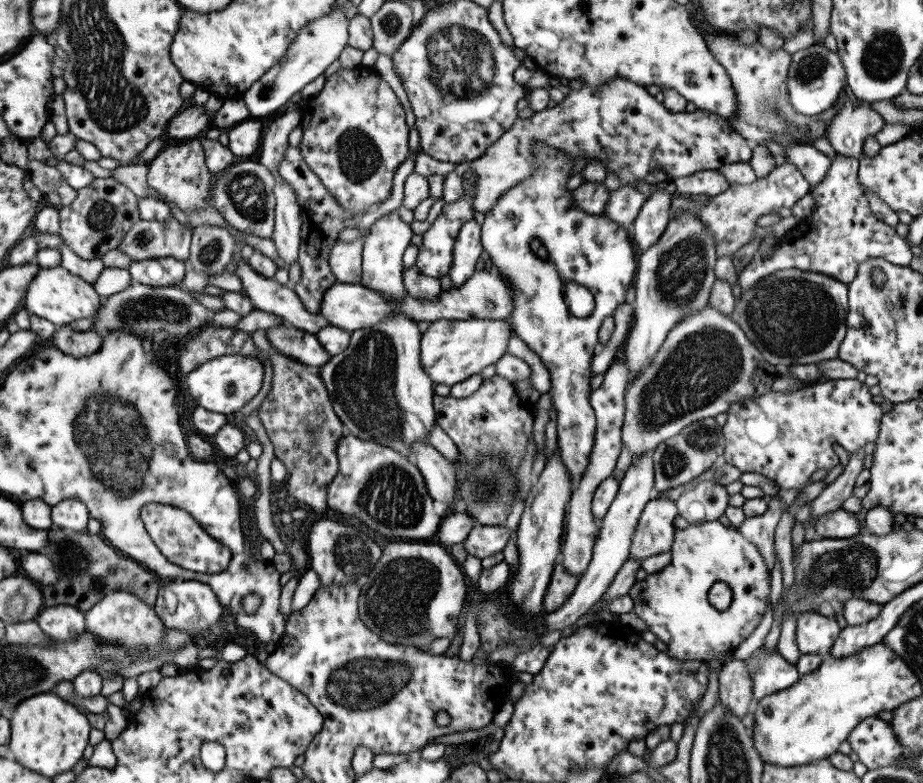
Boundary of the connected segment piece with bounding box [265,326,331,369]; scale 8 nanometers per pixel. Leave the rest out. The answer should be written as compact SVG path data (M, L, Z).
M275 326L265 329L265 338L277 353L310 369L316 369L331 360L314 335L294 327Z

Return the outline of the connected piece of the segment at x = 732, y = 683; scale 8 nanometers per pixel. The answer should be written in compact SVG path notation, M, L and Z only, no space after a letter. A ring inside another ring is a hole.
M731 658L715 674L718 701L741 719L753 707L752 680L748 678L746 660Z

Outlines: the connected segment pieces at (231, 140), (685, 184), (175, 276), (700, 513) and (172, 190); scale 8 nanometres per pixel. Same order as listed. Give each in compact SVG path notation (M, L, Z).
M252 118L231 126L226 129L228 134L228 144L226 147L234 156L249 157L260 147L262 128L263 124L259 122L258 118Z
M717 170L697 171L687 177L671 180L679 193L715 196L728 187L725 177Z
M165 256L157 259L135 261L128 269L132 280L151 287L170 287L178 283L185 274L184 261Z
M703 480L686 490L674 503L679 516L685 518L689 525L698 525L723 515L728 496L724 486Z
M191 138L184 141L165 143L154 159L148 164L146 183L159 193L164 202L173 202L179 210L203 210L210 204L212 196L212 179L204 163L204 152L199 140Z

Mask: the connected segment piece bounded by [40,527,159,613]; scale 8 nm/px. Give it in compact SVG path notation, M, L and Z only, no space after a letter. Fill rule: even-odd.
M61 528L48 529L49 548L45 548L44 552L49 552L49 557L53 561L55 568L59 573L59 578L52 585L41 585L41 589L45 594L45 607L67 605L80 608L84 613L89 612L99 601L105 599L110 592L117 590L127 591L133 595L137 594L137 599L144 602L147 606L153 606L157 591L157 580L154 574L145 572L143 568L137 566L137 561L127 560L127 556L123 558L115 548L111 548L110 541L102 536L100 532L90 534L87 529L84 531L70 532Z

